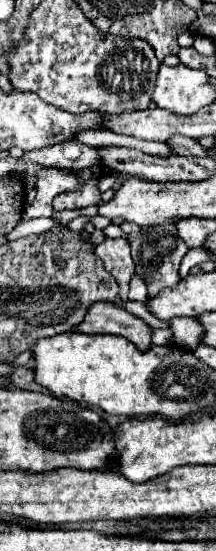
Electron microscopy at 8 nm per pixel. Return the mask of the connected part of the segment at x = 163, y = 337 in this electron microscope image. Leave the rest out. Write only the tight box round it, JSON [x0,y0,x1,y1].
[152,328,172,345]

